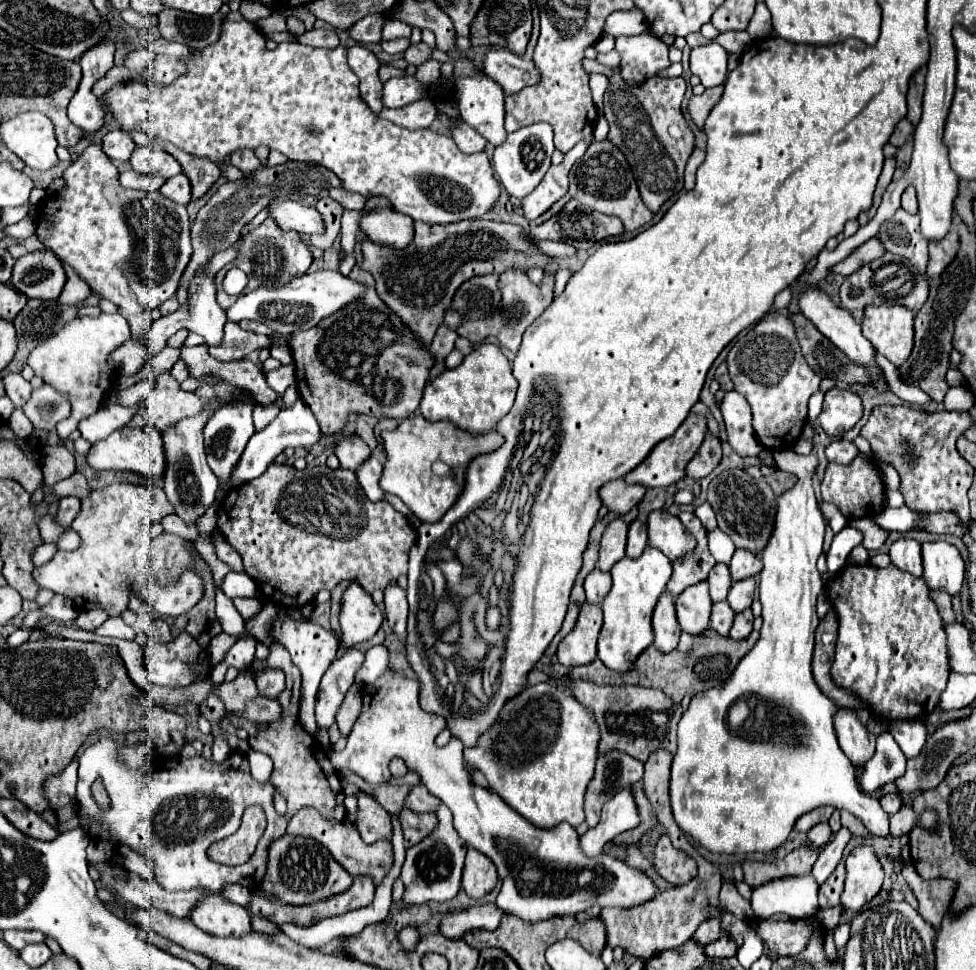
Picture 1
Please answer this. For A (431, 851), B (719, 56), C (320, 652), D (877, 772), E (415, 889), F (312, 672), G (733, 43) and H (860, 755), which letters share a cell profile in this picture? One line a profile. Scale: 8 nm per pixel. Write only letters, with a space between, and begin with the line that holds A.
A E
B
C F
D
G
H

